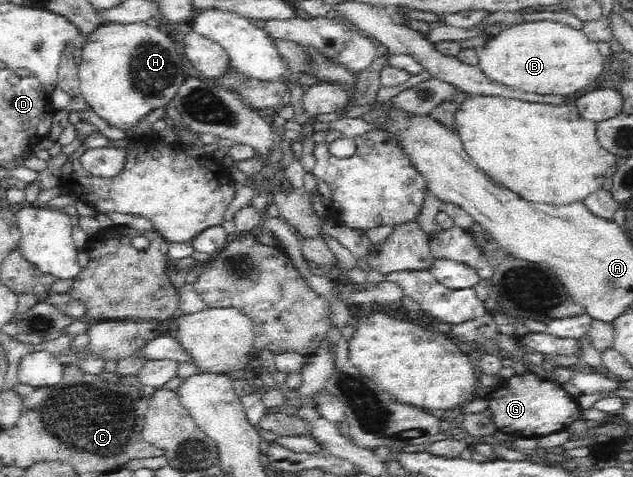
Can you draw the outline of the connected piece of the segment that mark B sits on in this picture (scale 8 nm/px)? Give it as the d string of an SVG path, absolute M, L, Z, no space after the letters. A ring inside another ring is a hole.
M551 20L526 21L511 27L505 27L491 41L478 49L478 66L483 73L498 84L508 85L510 88L519 88L527 93L539 95L564 95L583 91L587 85L593 84L605 69L604 58L597 49L595 41L587 38L582 30Z

